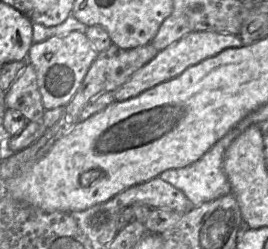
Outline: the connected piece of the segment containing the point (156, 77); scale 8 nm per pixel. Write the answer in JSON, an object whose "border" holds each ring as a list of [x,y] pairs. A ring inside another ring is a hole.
{"border":[[[194,31],[184,35],[164,50],[161,50],[151,61],[136,71],[123,85],[114,91],[115,101],[124,101],[138,96],[144,91],[180,75],[190,66],[213,57],[228,48],[239,48],[244,44],[237,35],[214,31]]]}

